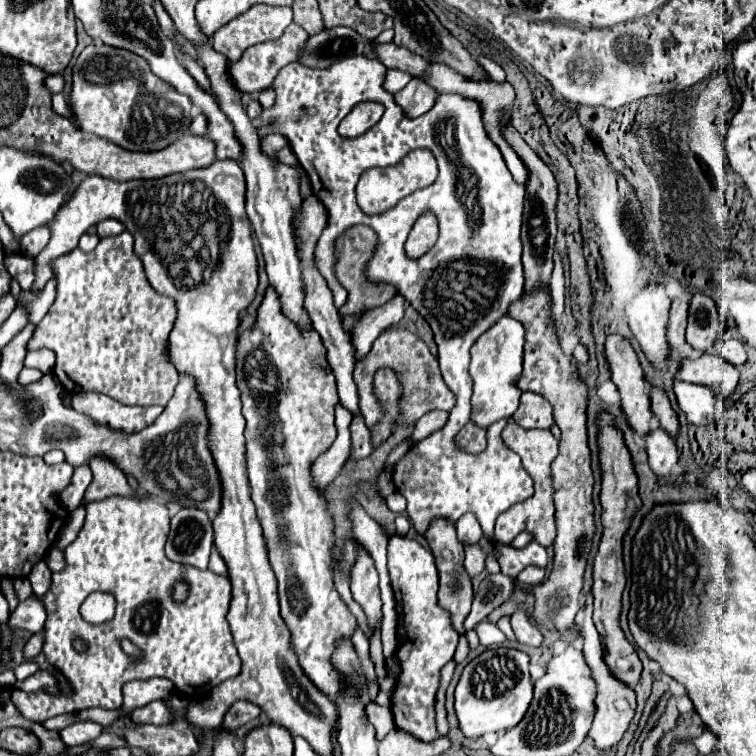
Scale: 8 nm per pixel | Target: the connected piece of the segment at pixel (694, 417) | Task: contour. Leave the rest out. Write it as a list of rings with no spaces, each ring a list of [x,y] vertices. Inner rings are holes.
[[[674,380],[674,394],[680,410],[686,414],[686,420],[690,424],[702,426],[712,422],[716,396],[710,392],[708,386],[696,386],[696,384]]]

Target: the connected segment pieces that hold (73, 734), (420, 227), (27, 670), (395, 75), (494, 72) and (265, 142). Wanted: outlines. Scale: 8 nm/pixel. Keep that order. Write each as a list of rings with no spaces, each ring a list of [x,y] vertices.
[[[90,720],[86,722],[74,722],[72,726],[64,728],[60,732],[60,738],[66,746],[76,746],[76,744],[84,744],[84,742],[90,742],[94,738],[98,738],[102,734],[102,726],[100,724],[94,724]]]
[[[424,212],[410,230],[410,236],[406,240],[406,254],[410,258],[420,258],[436,244],[436,238],[438,238],[436,216],[432,212]]]
[[[25,661],[16,667],[14,669],[14,672],[15,672],[16,679],[22,681],[39,670],[40,668],[38,664],[36,664],[35,662]]]
[[[388,69],[383,88],[392,94],[395,94],[396,92],[403,89],[411,79],[412,76],[408,73],[402,72],[400,70]]]
[[[476,56],[474,60],[482,66],[482,70],[484,70],[492,80],[504,80],[504,70],[502,70],[500,64],[496,64],[492,58],[488,58],[488,56]]]
[[[268,134],[268,136],[264,136],[264,138],[262,138],[262,150],[264,150],[270,158],[274,158],[276,150],[284,148],[286,144],[288,144],[288,142],[286,142],[286,138],[284,138],[284,136],[280,136],[280,134]]]

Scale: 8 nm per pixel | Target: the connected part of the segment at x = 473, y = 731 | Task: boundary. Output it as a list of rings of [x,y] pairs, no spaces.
[[[490,648],[466,664],[454,692],[458,726],[466,738],[480,738],[488,732],[510,730],[524,718],[532,702],[528,660],[530,658],[520,650]]]

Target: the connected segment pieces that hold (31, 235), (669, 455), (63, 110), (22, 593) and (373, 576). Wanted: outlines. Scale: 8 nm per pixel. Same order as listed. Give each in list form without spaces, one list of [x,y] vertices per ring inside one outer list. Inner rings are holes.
[[[40,226],[40,228],[36,228],[36,230],[32,230],[32,232],[28,232],[28,234],[22,236],[22,240],[20,240],[20,250],[22,250],[26,256],[34,258],[34,256],[38,256],[40,250],[48,244],[50,236],[51,234],[48,227]]]
[[[662,428],[650,430],[646,434],[646,454],[648,454],[648,464],[654,474],[660,478],[668,478],[670,470],[678,462],[678,452],[672,436],[664,432]]]
[[[62,93],[52,95],[52,108],[56,113],[65,116],[74,122],[72,111],[67,104],[66,97]]]
[[[16,578],[16,580],[12,580],[12,586],[14,586],[14,594],[16,594],[18,602],[24,602],[24,598],[28,598],[28,596],[34,594],[32,588],[30,588],[28,578]]]
[[[360,548],[360,556],[358,556],[350,575],[350,590],[352,598],[362,606],[362,610],[368,618],[368,626],[372,630],[376,630],[382,620],[378,572],[374,568],[372,558],[362,548]]]

